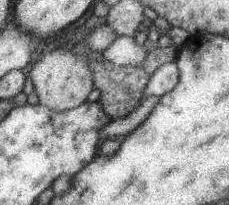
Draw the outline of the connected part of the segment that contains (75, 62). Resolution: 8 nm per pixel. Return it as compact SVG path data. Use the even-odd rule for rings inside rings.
M67 46L45 51L27 73L27 77L32 79L39 103L54 111L68 111L84 103L95 88L88 63L90 60L86 56L73 54Z

